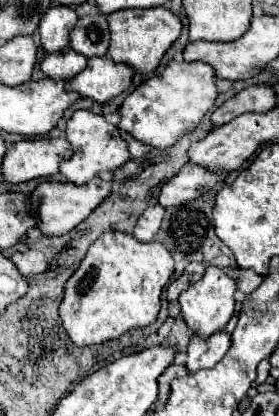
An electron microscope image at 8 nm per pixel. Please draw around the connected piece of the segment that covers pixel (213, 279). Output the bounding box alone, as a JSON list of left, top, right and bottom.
[179,266,237,336]

